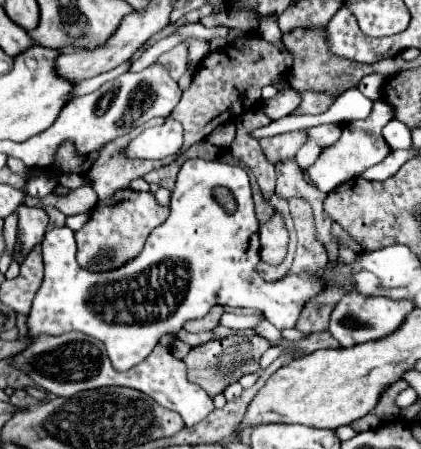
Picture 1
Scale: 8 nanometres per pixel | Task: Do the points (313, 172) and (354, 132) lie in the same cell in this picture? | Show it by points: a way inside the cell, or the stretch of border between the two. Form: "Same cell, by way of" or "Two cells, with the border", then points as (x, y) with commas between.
Same cell, by way of (336, 152)

